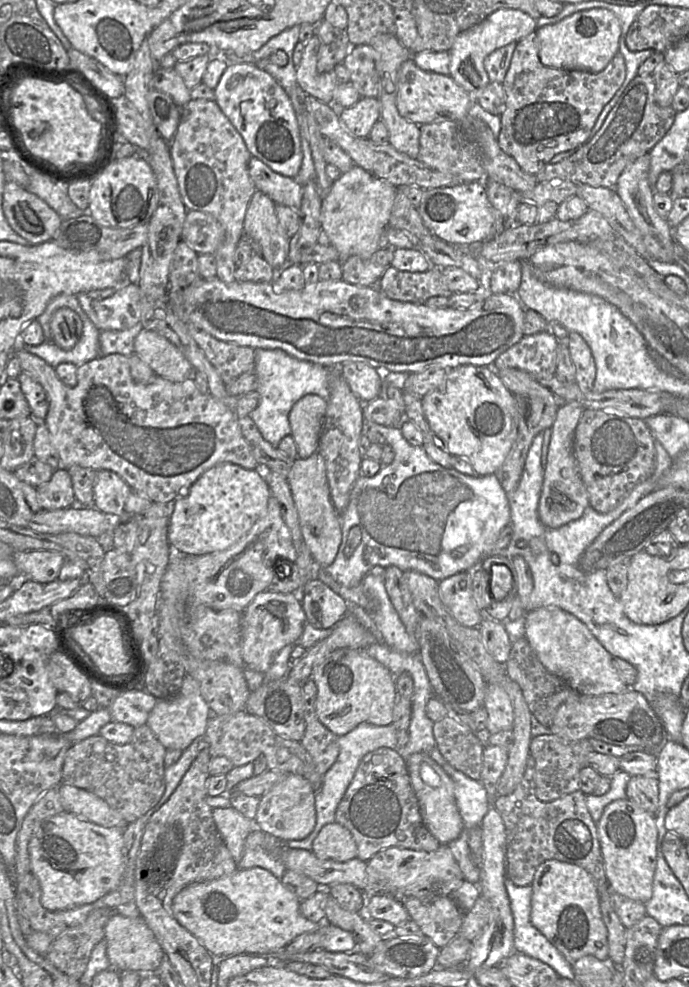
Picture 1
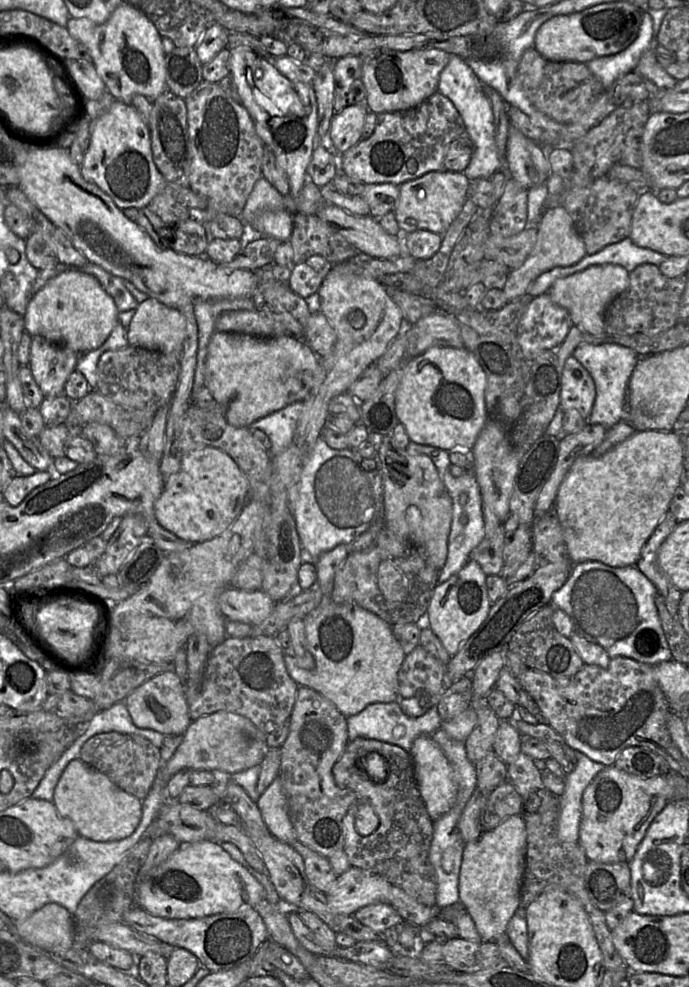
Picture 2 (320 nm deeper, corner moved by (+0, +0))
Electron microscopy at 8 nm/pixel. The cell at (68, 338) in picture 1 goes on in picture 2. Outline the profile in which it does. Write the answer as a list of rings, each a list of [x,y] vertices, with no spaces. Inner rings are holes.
[[[78,270],[59,273],[39,291],[33,293],[27,303],[25,331],[32,337],[45,339],[83,354],[98,348],[118,322],[119,311],[113,298],[93,275]]]

